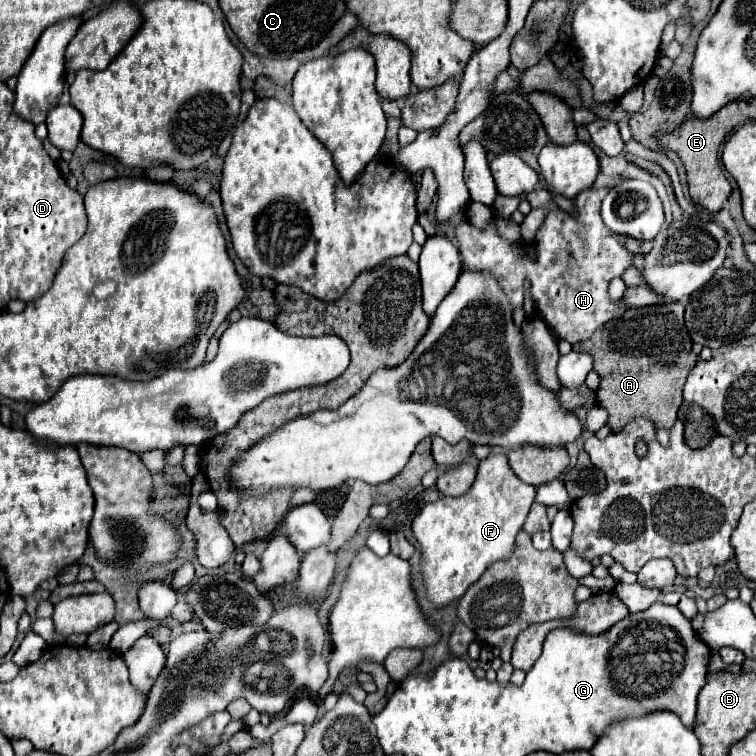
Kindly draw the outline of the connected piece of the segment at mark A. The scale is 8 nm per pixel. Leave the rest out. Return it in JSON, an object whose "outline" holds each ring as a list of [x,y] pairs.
{"outline":[[[683,303],[633,307],[623,317],[601,325],[587,341],[573,345],[575,351],[593,355],[593,369],[601,377],[597,405],[609,411],[607,425],[613,433],[623,431],[627,423],[641,415],[651,417],[657,429],[669,429],[677,421],[685,379],[697,363],[685,329],[683,309]]]}

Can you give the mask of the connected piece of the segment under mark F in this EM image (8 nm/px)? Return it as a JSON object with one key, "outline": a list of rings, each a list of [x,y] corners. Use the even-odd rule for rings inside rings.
{"outline":[[[497,453],[489,455],[479,463],[477,479],[473,487],[461,497],[441,497],[435,503],[427,503],[421,513],[413,519],[413,535],[419,543],[421,553],[421,581],[425,587],[425,595],[433,607],[445,607],[453,601],[459,601],[465,591],[477,583],[477,579],[485,573],[485,569],[495,563],[511,557],[515,547],[515,537],[523,529],[531,503],[535,501],[535,487],[517,479],[511,471],[507,455]]]}

